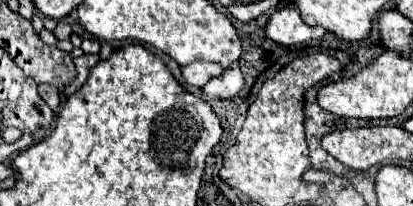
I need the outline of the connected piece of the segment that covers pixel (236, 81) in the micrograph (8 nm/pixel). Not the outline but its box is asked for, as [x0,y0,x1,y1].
[202,68,244,100]

